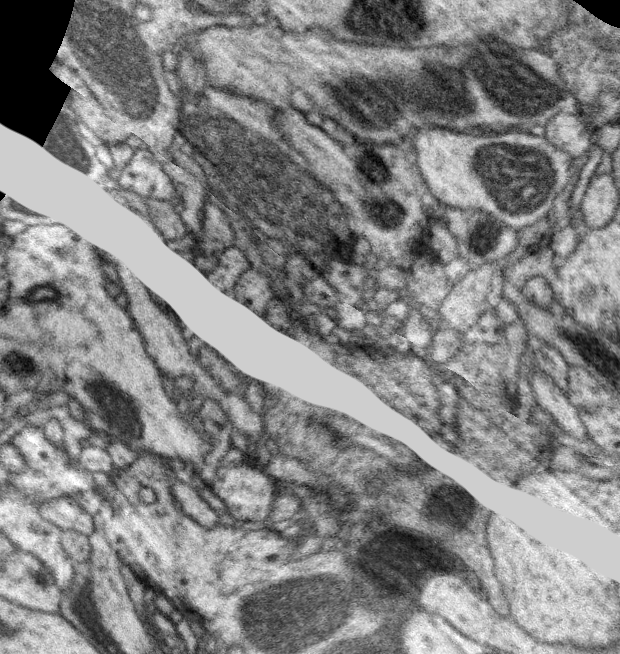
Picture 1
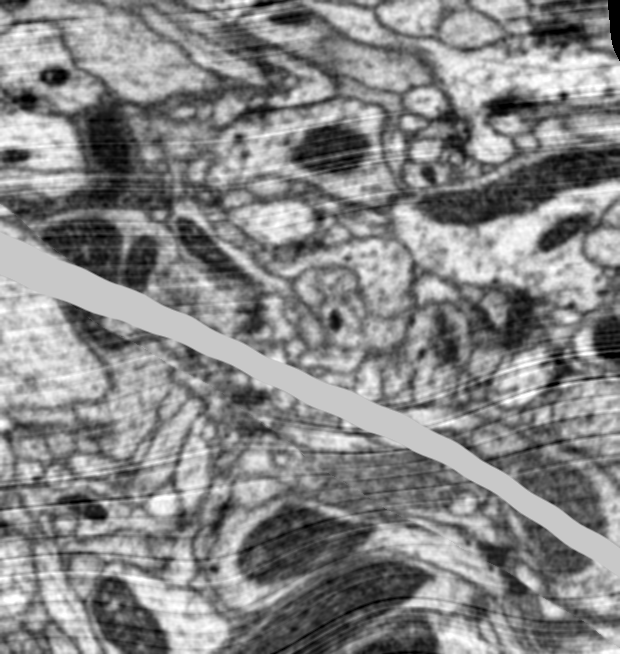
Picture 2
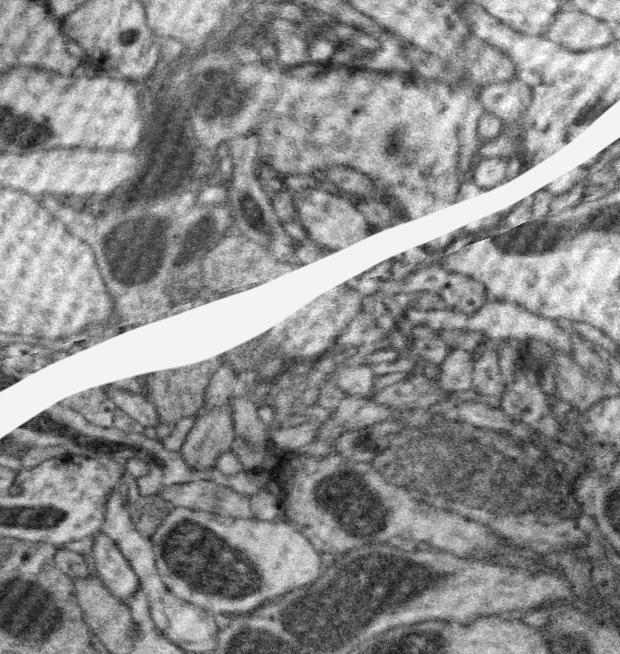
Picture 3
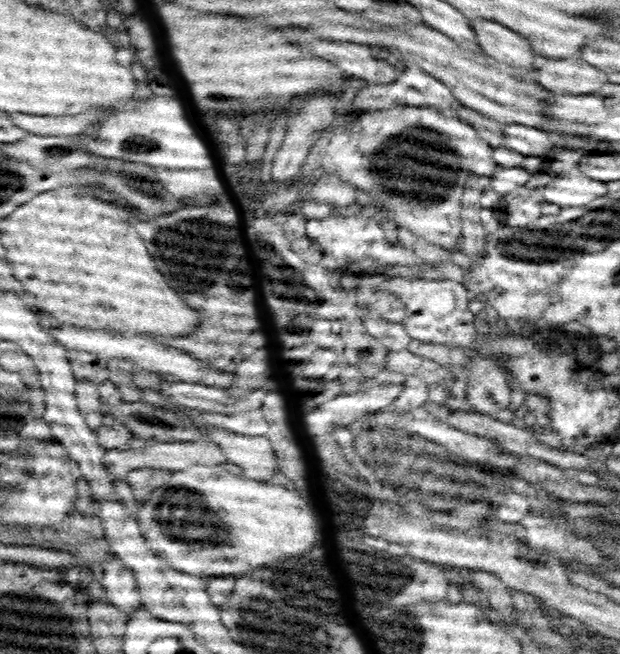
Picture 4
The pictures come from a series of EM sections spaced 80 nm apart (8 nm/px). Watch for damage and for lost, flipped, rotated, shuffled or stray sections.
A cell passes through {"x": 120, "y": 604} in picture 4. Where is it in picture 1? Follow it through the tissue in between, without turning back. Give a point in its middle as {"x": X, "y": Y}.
{"x": 599, "y": 202}

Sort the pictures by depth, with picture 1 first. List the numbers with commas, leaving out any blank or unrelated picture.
1, 3, 2, 4

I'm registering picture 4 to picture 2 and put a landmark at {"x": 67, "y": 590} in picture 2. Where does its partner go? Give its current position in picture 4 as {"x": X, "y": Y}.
{"x": 121, "y": 504}

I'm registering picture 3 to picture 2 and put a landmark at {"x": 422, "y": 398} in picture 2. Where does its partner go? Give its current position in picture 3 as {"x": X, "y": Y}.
{"x": 514, "y": 408}

